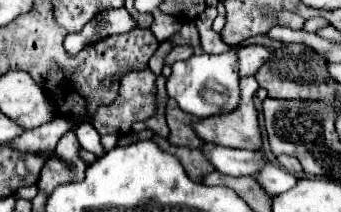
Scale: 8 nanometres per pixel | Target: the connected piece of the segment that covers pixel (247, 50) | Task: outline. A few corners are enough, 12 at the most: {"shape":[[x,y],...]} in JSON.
{"shape":[[265,46],[237,50],[239,78],[253,76],[273,54]]}

